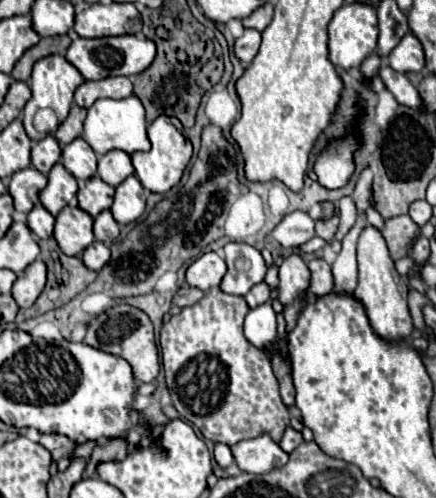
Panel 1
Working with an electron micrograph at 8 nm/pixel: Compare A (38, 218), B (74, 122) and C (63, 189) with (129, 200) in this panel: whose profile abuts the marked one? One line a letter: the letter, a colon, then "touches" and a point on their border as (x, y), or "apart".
A: apart
B: apart
C: apart

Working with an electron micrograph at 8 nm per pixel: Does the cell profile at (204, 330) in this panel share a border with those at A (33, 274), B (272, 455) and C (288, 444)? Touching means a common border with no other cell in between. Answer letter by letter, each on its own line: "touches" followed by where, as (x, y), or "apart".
A: apart
B: touches (257, 435)
C: touches (282, 433)

